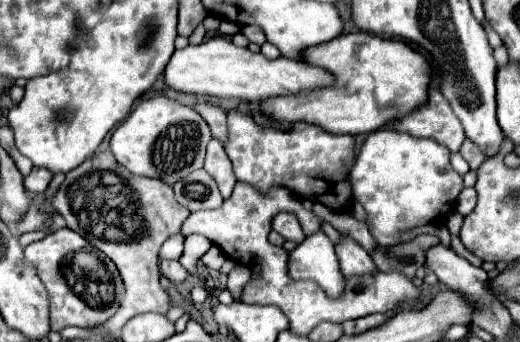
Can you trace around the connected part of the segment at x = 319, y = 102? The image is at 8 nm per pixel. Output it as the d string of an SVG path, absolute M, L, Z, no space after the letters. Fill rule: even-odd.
M366 32L342 34L330 44L310 48L310 52L304 52L302 60L324 66L328 72L332 72L336 78L334 86L288 98L282 96L262 100L260 108L264 114L276 120L288 120L290 124L296 120L306 120L334 134L356 136L380 130L392 120L420 108L428 100L432 68L422 52L414 50L402 40L384 40Z

